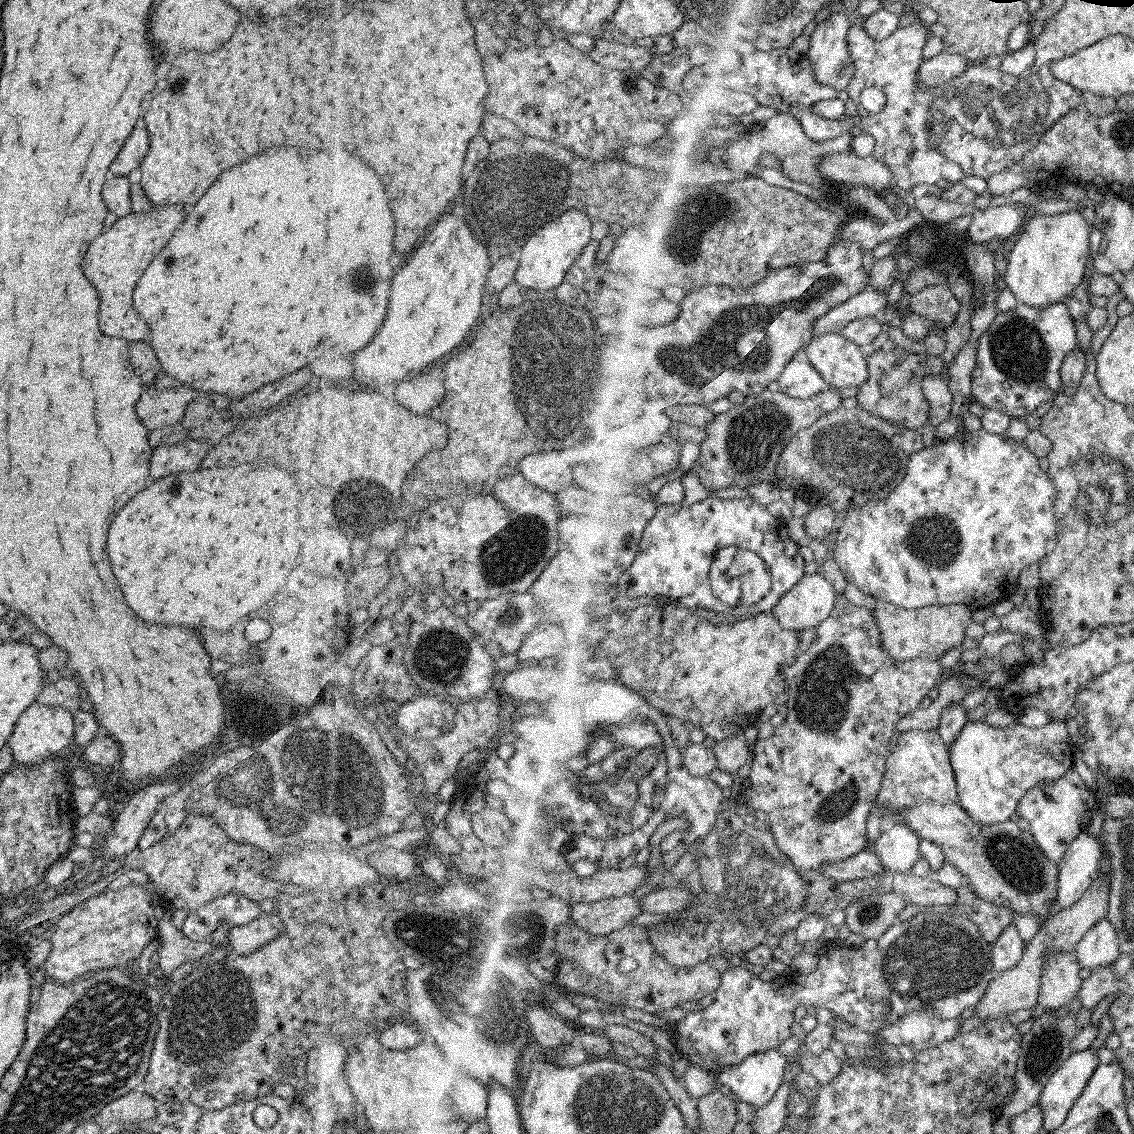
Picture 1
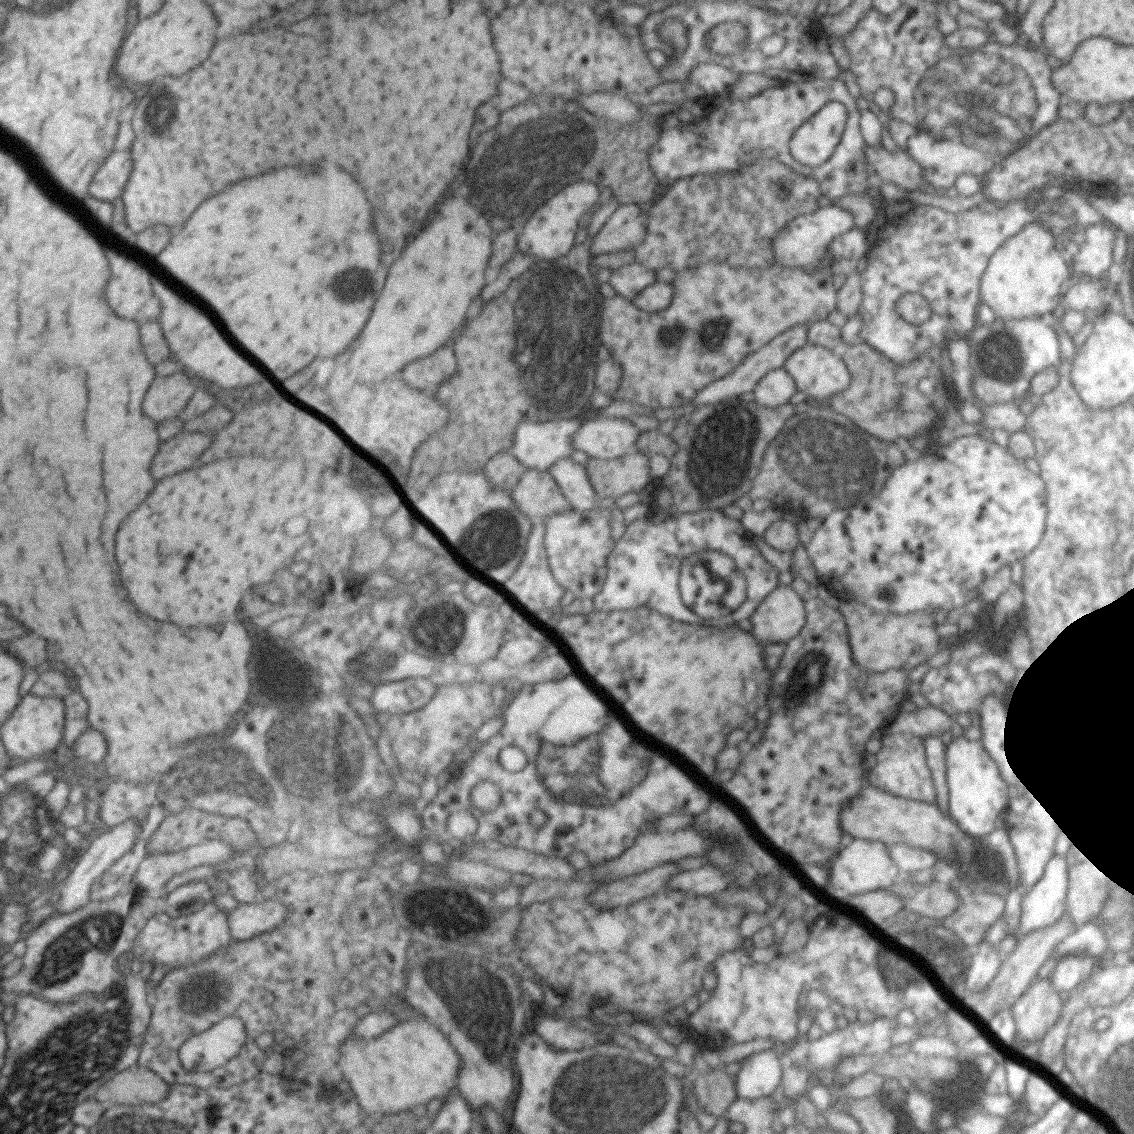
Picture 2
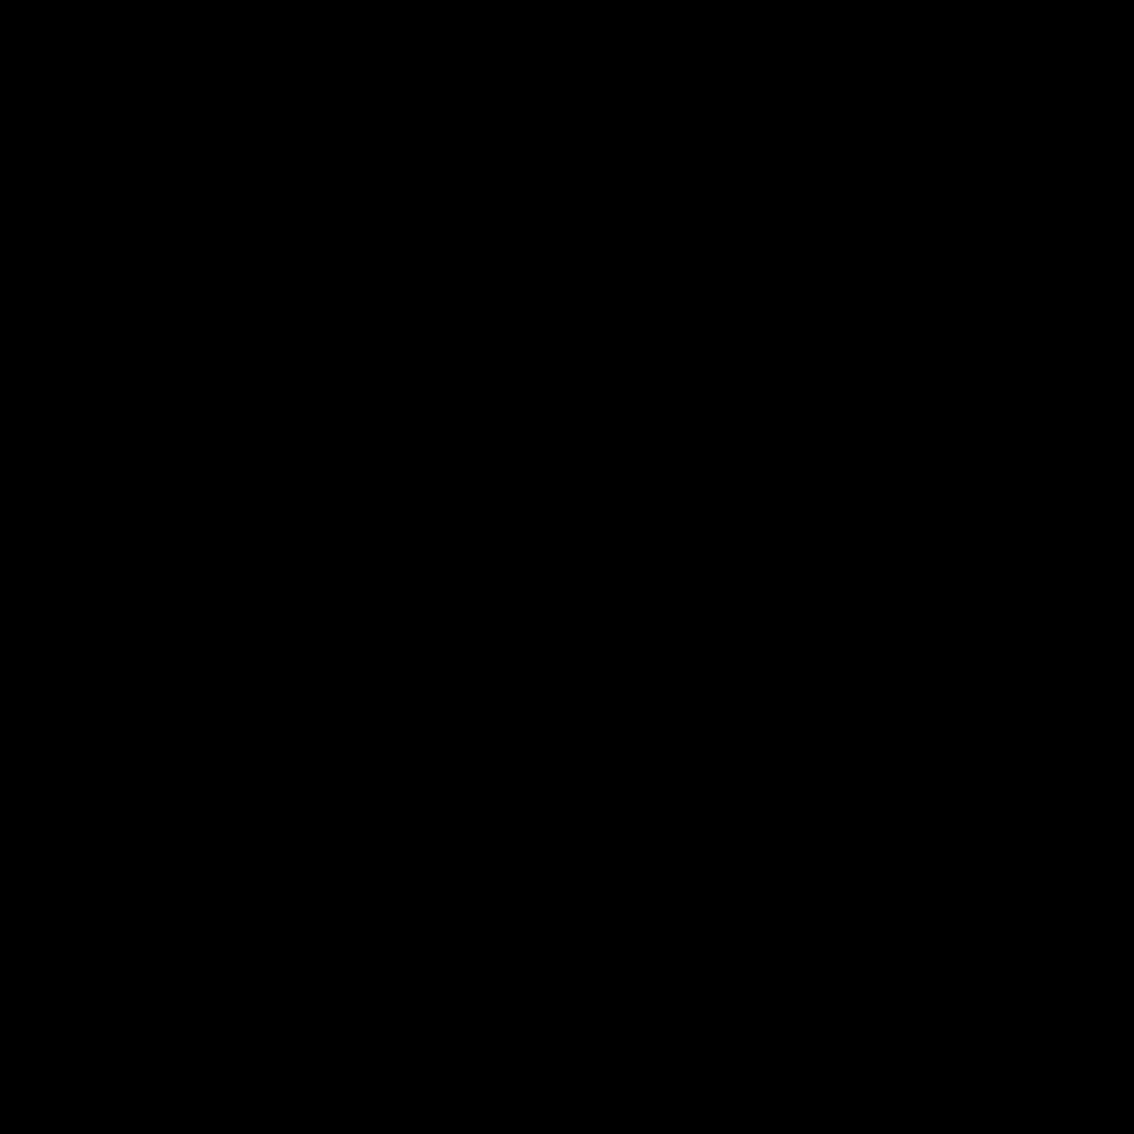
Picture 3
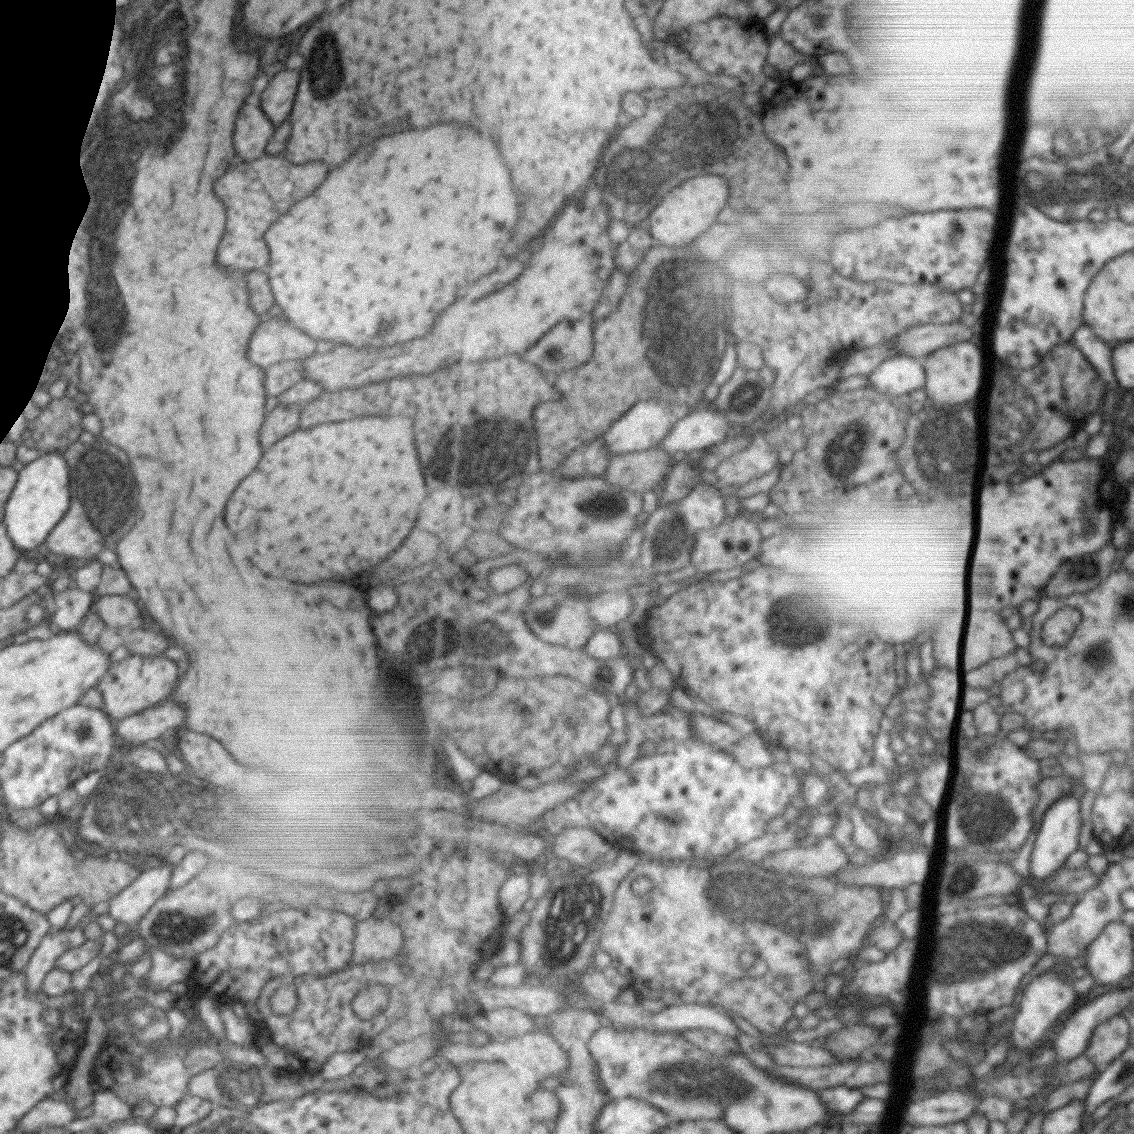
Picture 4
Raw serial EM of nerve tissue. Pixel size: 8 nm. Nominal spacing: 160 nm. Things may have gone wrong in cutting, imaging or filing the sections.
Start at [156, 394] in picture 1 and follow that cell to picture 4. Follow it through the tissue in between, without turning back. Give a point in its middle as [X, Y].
[272, 343]

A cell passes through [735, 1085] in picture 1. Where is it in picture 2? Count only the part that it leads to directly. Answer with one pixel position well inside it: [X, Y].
[760, 1074]

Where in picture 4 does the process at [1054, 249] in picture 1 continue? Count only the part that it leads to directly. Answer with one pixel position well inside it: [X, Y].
[1133, 297]

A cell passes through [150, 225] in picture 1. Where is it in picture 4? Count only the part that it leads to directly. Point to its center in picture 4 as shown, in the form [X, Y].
[271, 183]

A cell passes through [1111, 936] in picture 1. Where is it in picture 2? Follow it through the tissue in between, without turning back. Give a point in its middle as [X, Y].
[1067, 972]

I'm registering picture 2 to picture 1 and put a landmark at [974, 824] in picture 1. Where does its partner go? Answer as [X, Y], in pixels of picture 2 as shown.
[955, 825]

